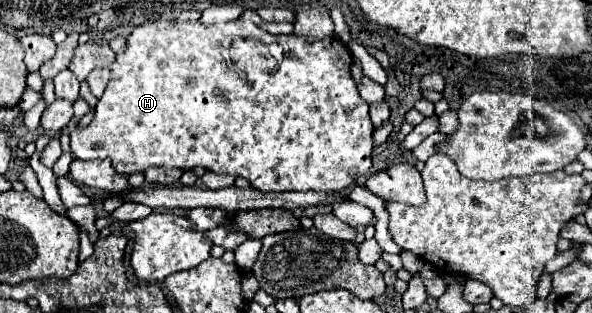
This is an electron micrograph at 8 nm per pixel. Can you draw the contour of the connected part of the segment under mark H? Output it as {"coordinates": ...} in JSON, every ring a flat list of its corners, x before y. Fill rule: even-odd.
{"coordinates":[[153,20,133,28,127,36,127,46,111,64,109,84,95,106,91,124,71,130,71,152,81,160,109,158,121,174,151,166,181,170,203,166,215,174,243,176,261,192,341,192,369,172,375,130,369,120,369,104,359,96,351,78,351,64,353,56,347,44,335,36,307,42,293,34,271,36,245,20,211,26],[241,38,283,46,283,62,275,59,277,68,271,72,237,70,227,48]]}

